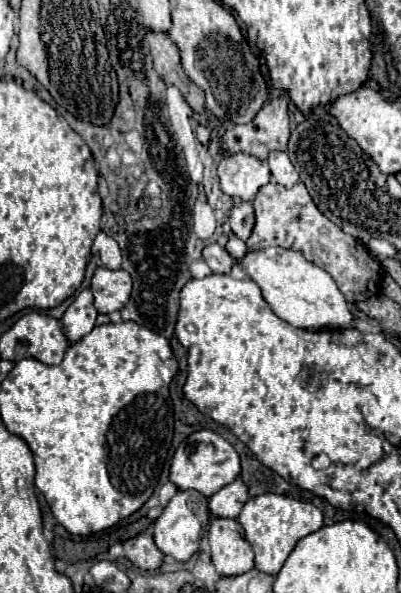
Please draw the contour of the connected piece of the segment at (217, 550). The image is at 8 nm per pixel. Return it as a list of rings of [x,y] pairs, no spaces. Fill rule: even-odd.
[[[211,515],[207,539],[219,575],[241,575],[241,571],[253,569],[253,549],[237,519]]]

